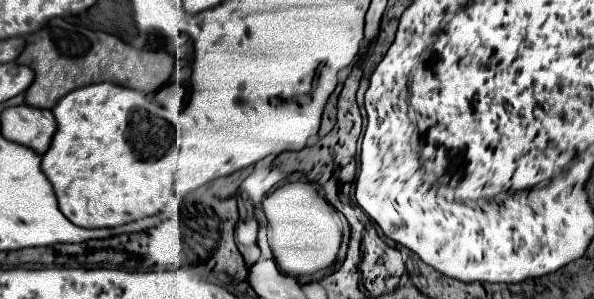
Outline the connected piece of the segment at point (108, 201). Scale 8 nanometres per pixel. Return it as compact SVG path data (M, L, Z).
M97 83L71 91L55 107L57 133L49 151L43 155L41 169L53 185L59 211L77 227L99 229L117 227L143 217L151 217L163 211L173 191L175 165L167 161L171 145L177 141L175 125L167 119L165 107L161 107L151 95L135 89L127 89L113 83Z

